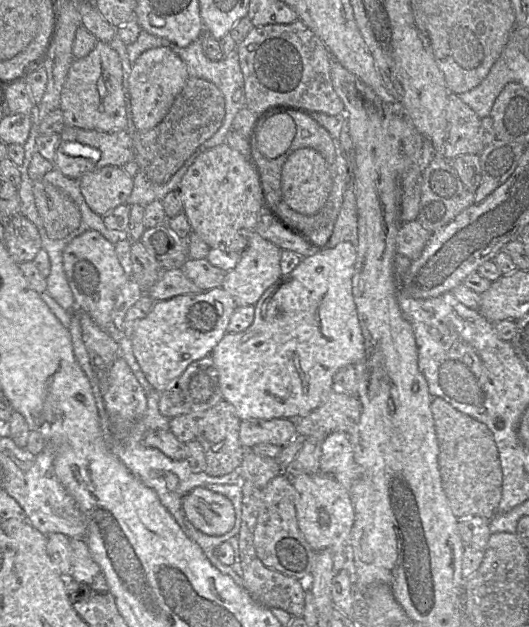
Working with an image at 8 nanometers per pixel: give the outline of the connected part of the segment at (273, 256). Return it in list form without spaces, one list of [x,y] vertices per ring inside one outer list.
[[[252,232],[249,235],[248,245],[241,252],[240,260],[232,270],[225,272],[221,285],[221,288],[232,296],[236,306],[255,305],[262,294],[278,281],[282,275],[280,268],[281,251],[279,247],[261,237],[257,232]]]

